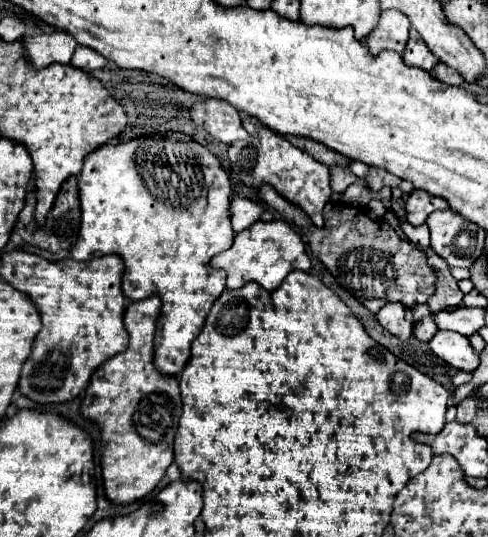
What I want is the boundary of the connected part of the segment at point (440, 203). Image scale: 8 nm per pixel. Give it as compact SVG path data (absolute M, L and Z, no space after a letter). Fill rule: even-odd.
M415 189L407 199L407 221L413 227L419 227L427 221L427 215L437 209L447 209L447 201L435 195L427 195L425 191Z

